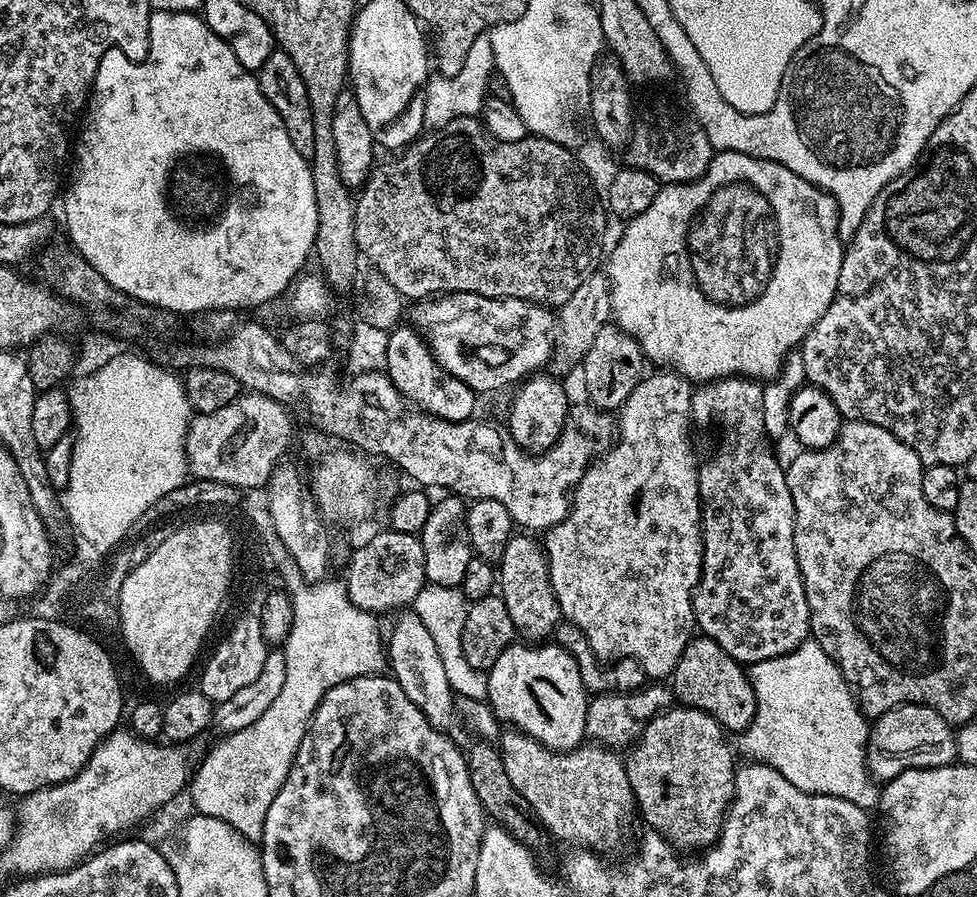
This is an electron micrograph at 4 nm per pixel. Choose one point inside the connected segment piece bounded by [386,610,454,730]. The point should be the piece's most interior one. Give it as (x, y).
(416, 665)

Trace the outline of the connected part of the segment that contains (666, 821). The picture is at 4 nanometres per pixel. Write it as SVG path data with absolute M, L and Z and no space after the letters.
M669 706L644 727L640 739L627 749L624 769L630 778L639 819L641 816L651 831L663 836L677 850L707 850L720 837L724 816L732 804L738 767L737 761L732 761L727 738L725 729L710 714L697 708Z

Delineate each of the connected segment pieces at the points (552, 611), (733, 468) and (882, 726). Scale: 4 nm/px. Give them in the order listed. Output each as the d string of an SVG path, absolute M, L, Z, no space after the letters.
M514 534L510 542L506 542L506 550L498 562L498 594L502 602L506 602L506 611L510 614L510 622L514 622L517 633L528 642L544 642L555 633L562 622L560 603L554 594L554 586L550 582L548 573L548 555L544 552L544 545L532 534Z
M723 376L720 380L710 380L701 383L692 394L692 420L700 424L724 424L724 437L716 448L716 453L708 461L699 465L700 473L700 533L702 534L702 570L700 581L696 583L696 590L692 593L692 614L694 624L703 635L708 636L730 658L734 658L745 666L758 662L766 662L770 658L778 658L782 654L790 654L804 640L809 639L812 623L810 622L810 606L806 602L806 590L802 582L802 574L798 570L798 558L794 554L794 502L790 498L788 474L783 463L776 461L763 426L763 394L765 385L759 380L747 376Z
M899 704L871 721L866 745L866 763L873 781L887 782L911 768L941 768L958 756L953 725L925 704Z

